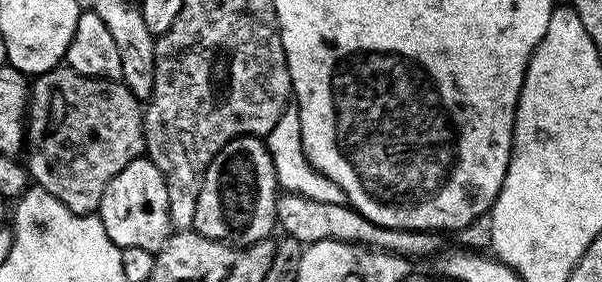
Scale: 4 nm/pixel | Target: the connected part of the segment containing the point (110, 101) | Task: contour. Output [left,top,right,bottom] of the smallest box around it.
[27,64,146,214]

